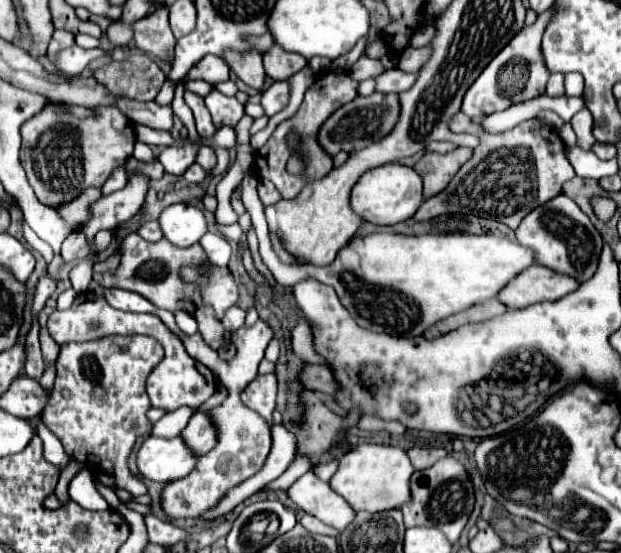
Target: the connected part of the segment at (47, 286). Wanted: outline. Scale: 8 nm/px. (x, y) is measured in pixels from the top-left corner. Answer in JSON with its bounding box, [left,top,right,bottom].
[32,276,56,314]

